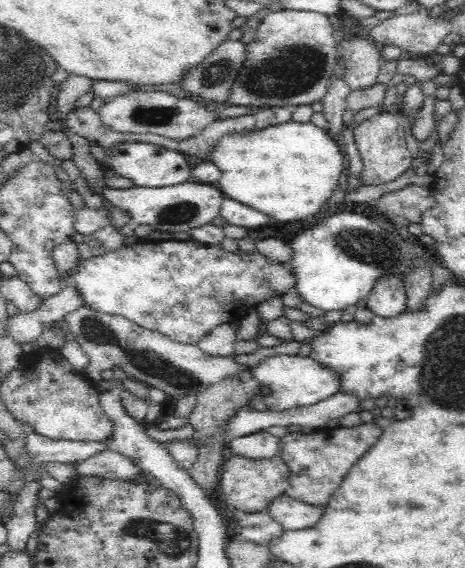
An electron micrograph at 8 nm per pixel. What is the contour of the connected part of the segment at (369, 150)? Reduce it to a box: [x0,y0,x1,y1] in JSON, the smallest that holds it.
[353,112,404,185]

